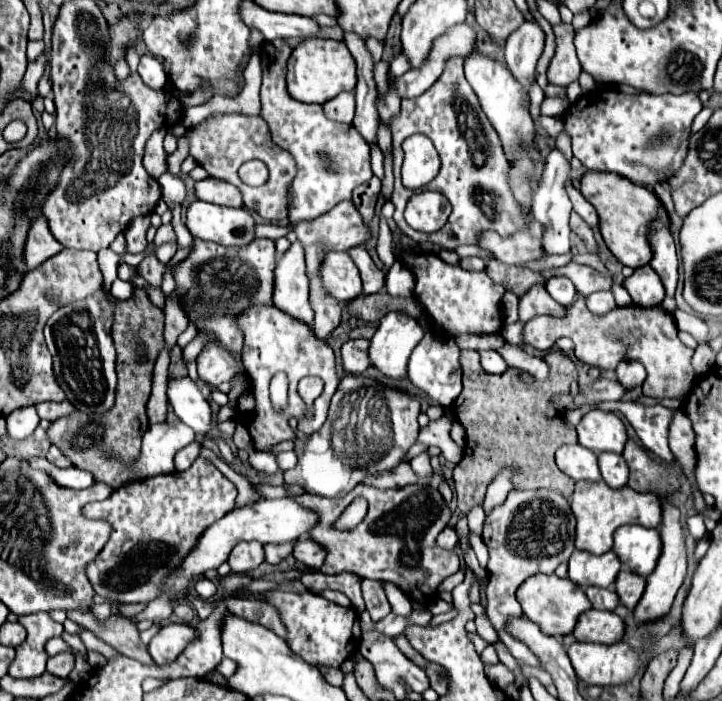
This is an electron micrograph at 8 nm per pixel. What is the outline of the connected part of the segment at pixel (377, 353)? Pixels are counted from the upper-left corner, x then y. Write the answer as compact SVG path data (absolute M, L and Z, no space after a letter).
M390 312L380 320L380 326L370 342L370 364L386 378L402 380L408 374L408 358L426 330L400 312Z

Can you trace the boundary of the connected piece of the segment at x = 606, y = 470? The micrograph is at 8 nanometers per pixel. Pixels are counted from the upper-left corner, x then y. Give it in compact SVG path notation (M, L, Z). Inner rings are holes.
M602 452L598 456L598 464L600 464L602 478L606 480L606 484L610 488L622 488L622 486L626 486L626 482L628 482L628 470L626 470L626 462L624 462L622 454Z

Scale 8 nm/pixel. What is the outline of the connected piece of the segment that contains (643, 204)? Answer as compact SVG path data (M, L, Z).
M586 172L580 182L582 196L596 208L600 216L600 232L612 254L630 268L642 268L650 262L652 246L650 246L650 226L660 218L662 204L658 196L646 186L638 186L628 178L606 172Z

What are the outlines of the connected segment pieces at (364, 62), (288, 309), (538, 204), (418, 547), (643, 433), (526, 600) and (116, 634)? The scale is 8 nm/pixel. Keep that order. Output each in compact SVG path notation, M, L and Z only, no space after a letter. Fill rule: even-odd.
M344 32L344 44L358 64L358 86L356 86L356 116L354 128L364 136L368 144L376 144L378 138L378 108L376 108L376 82L374 82L374 60L366 48L366 42L358 38L358 34Z
M298 242L288 248L288 252L280 258L274 270L272 304L292 318L298 318L300 322L309 325L313 323L314 312L309 302L304 250Z
M552 150L548 156L546 156L546 164L544 164L544 172L542 172L542 178L540 178L540 184L534 192L534 200L532 200L532 212L534 212L534 218L544 224L546 232L544 232L544 250L546 254L564 254L570 250L570 228L568 228L568 216L572 212L572 202L566 194L566 188L564 188L564 182L568 178L568 170L570 170L570 164L566 162L566 158L562 156L560 150Z
M358 484L342 498L302 494L294 496L294 500L302 504L302 508L308 508L318 514L318 522L308 534L316 544L326 550L326 560L320 568L324 574L352 572L360 578L388 580L394 582L412 600L430 604L436 598L434 592L438 584L460 570L458 554L454 550L438 548L436 544L436 536L448 526L450 508L442 500L440 492L432 486L410 484L404 488L382 490L368 484ZM356 496L364 496L368 500L366 518L350 532L334 530L334 520Z
M601 402L598 409L602 411L622 412L632 428L636 430L642 446L666 462L672 462L674 455L668 445L668 424L672 410L660 404L646 406L640 402Z
M536 574L530 576L516 592L518 602L524 610L524 616L528 616L532 622L536 622L544 634L550 636L564 636L570 634L574 630L574 624L578 620L578 616L586 610L590 610L590 600L586 598L584 590L574 584L568 578L558 578L556 574Z
M68 610L66 614L72 622L90 630L106 644L114 646L120 654L134 658L138 662L144 662L144 664L152 662L146 646L138 638L136 624L132 624L128 618L112 614L108 620L98 620L98 618L94 618L92 610Z

